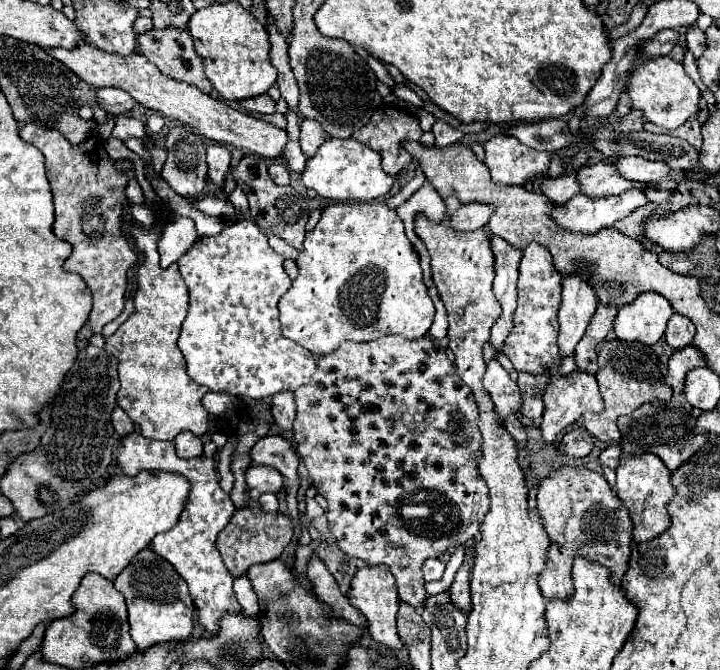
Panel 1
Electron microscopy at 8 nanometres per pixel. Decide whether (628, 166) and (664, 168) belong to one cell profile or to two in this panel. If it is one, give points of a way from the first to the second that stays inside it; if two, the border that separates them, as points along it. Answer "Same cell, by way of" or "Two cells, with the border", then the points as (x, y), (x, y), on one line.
Same cell, by way of (646, 170)

